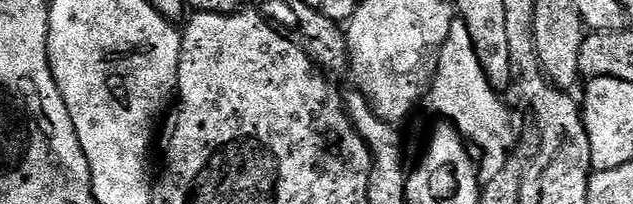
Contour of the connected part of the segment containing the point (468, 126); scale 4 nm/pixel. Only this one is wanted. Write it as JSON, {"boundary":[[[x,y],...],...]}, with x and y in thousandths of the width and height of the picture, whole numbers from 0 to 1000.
{"boundary":[[[725,88],[717,93],[706,206],[700,206],[689,294],[690,397],[686,412],[682,397],[675,490],[684,505],[697,578],[714,608],[749,730],[754,721],[760,740],[758,858],[771,873],[788,853],[820,681],[820,647],[815,623],[810,632],[810,569],[803,520],[785,475],[790,471],[787,436],[769,402],[763,324],[757,324],[747,240],[744,167],[738,167],[738,127]]]}

